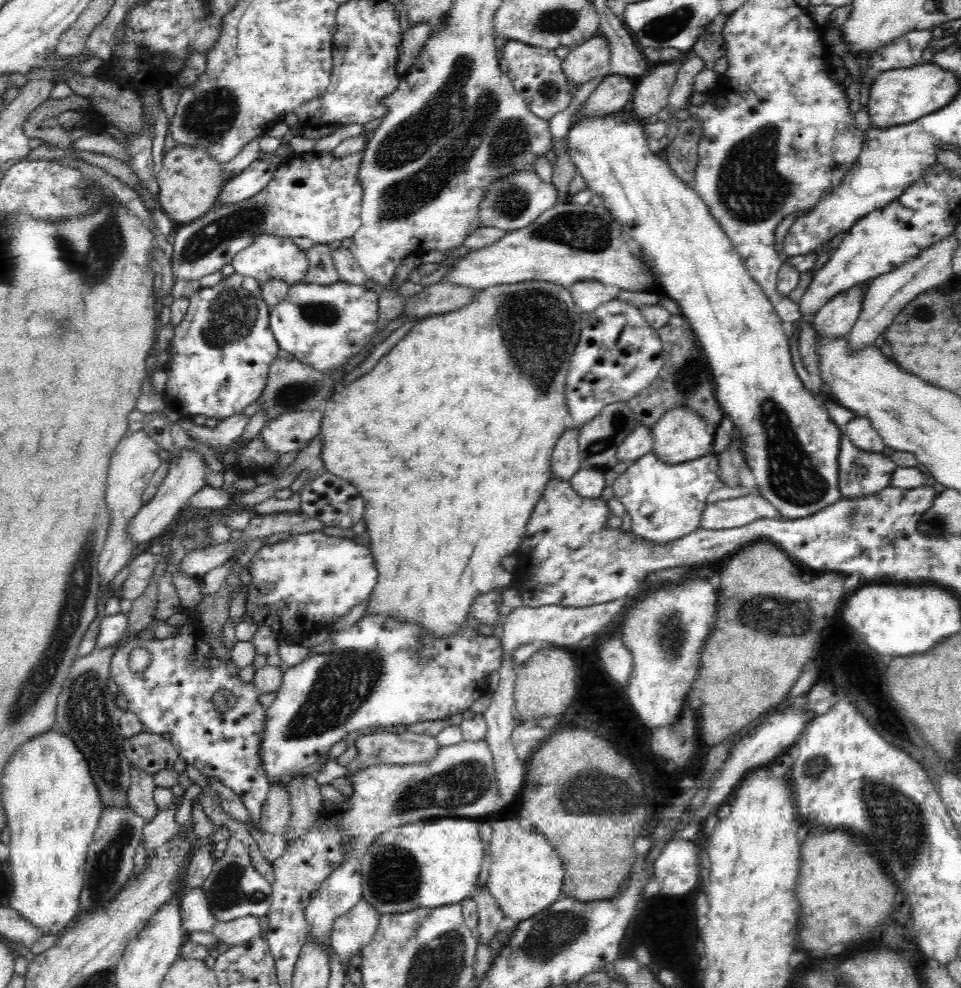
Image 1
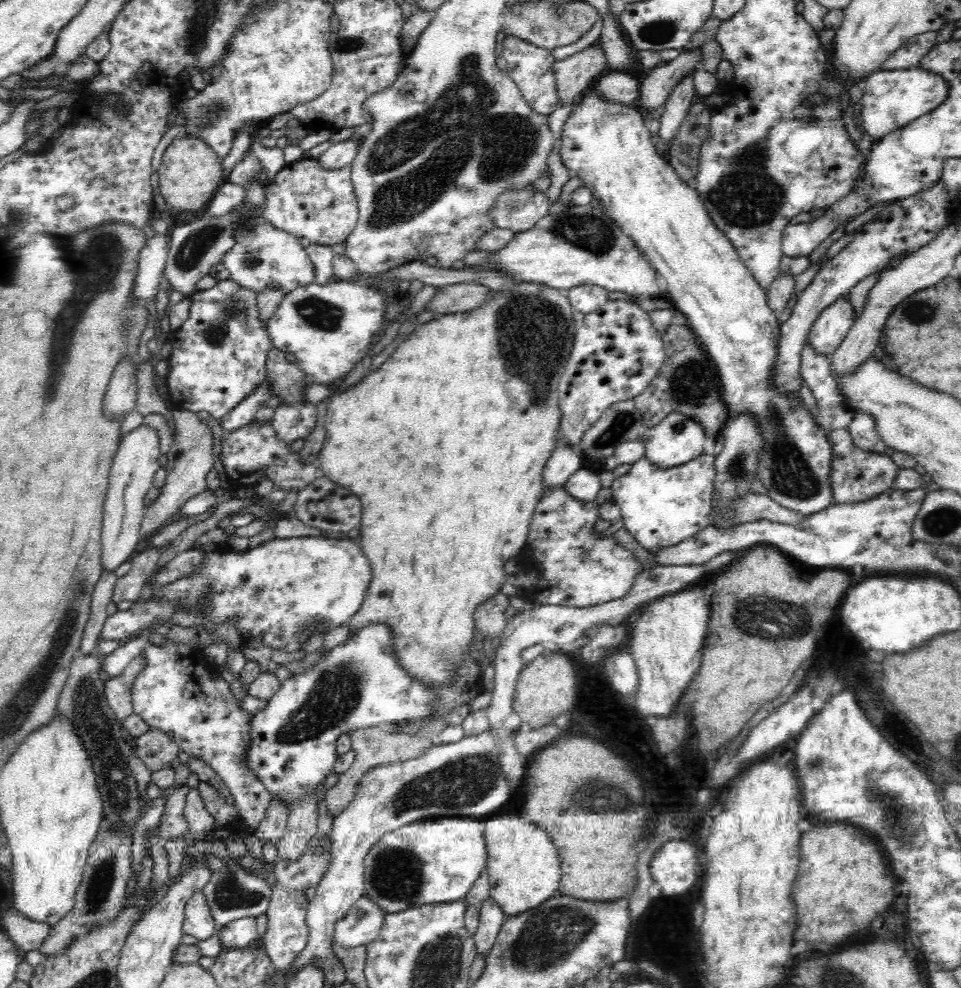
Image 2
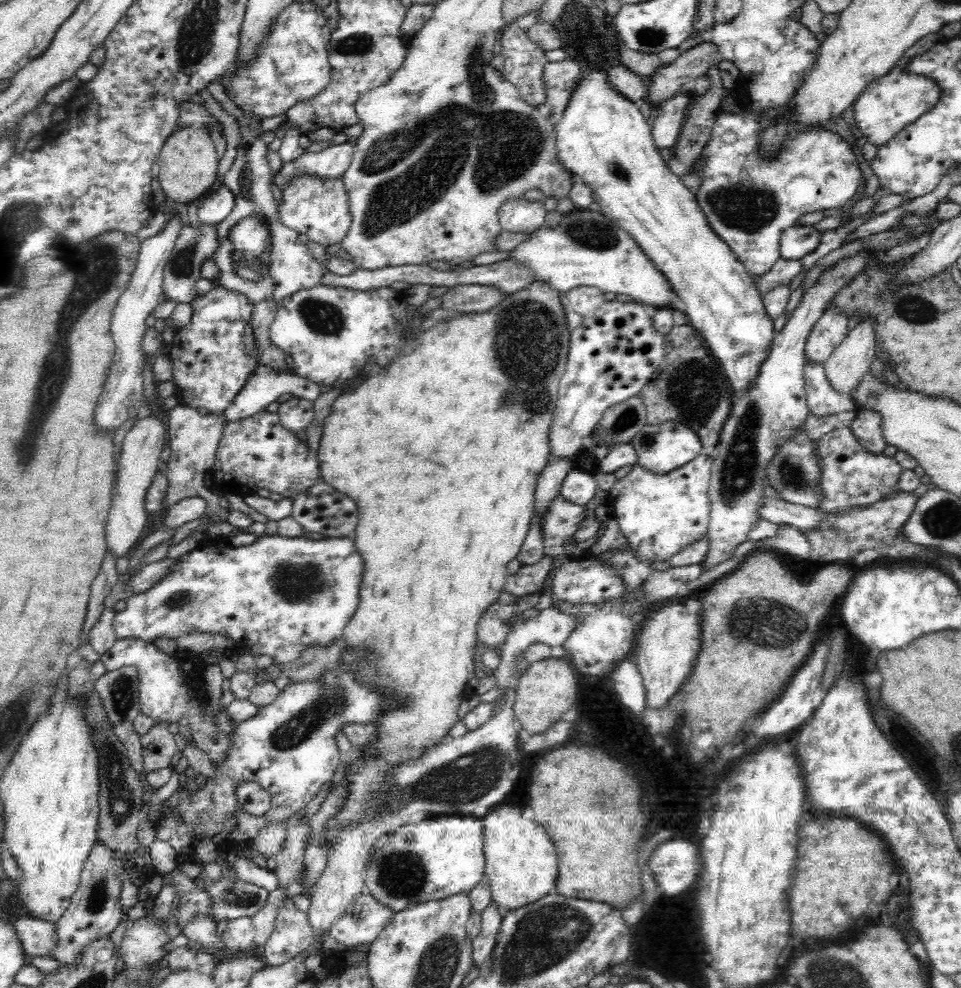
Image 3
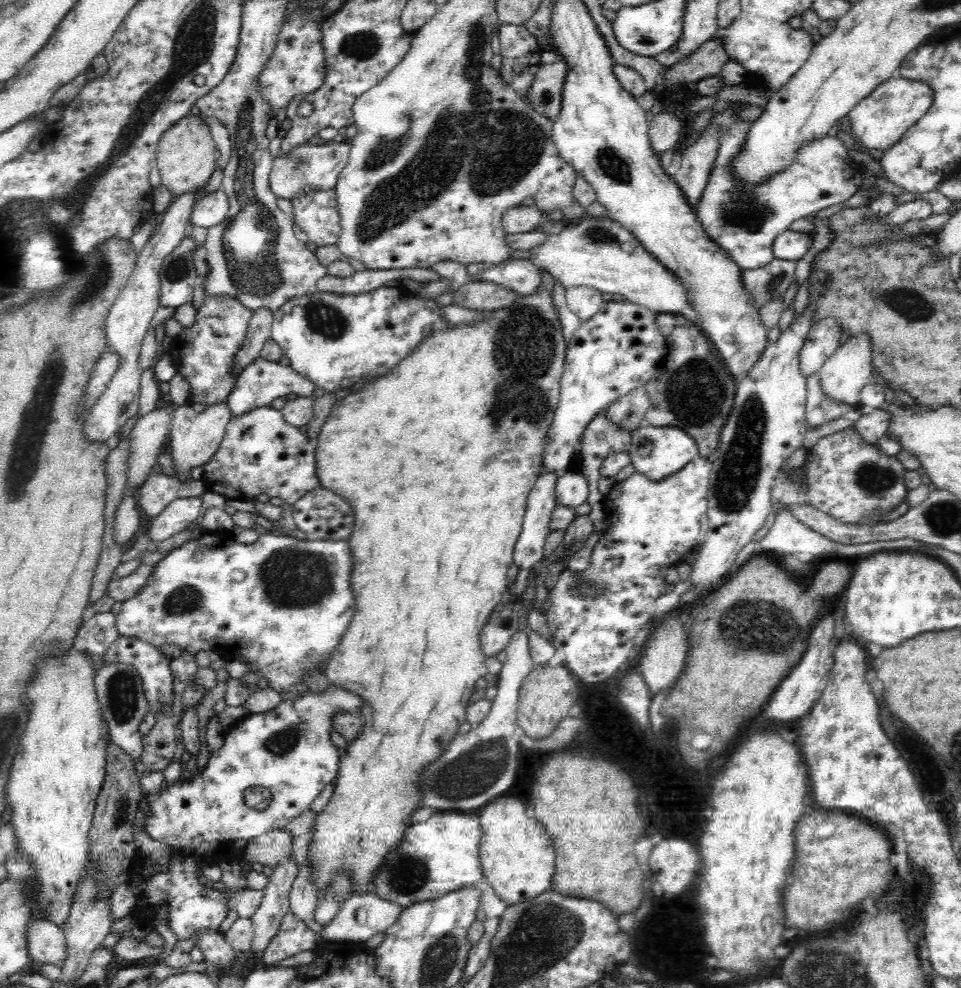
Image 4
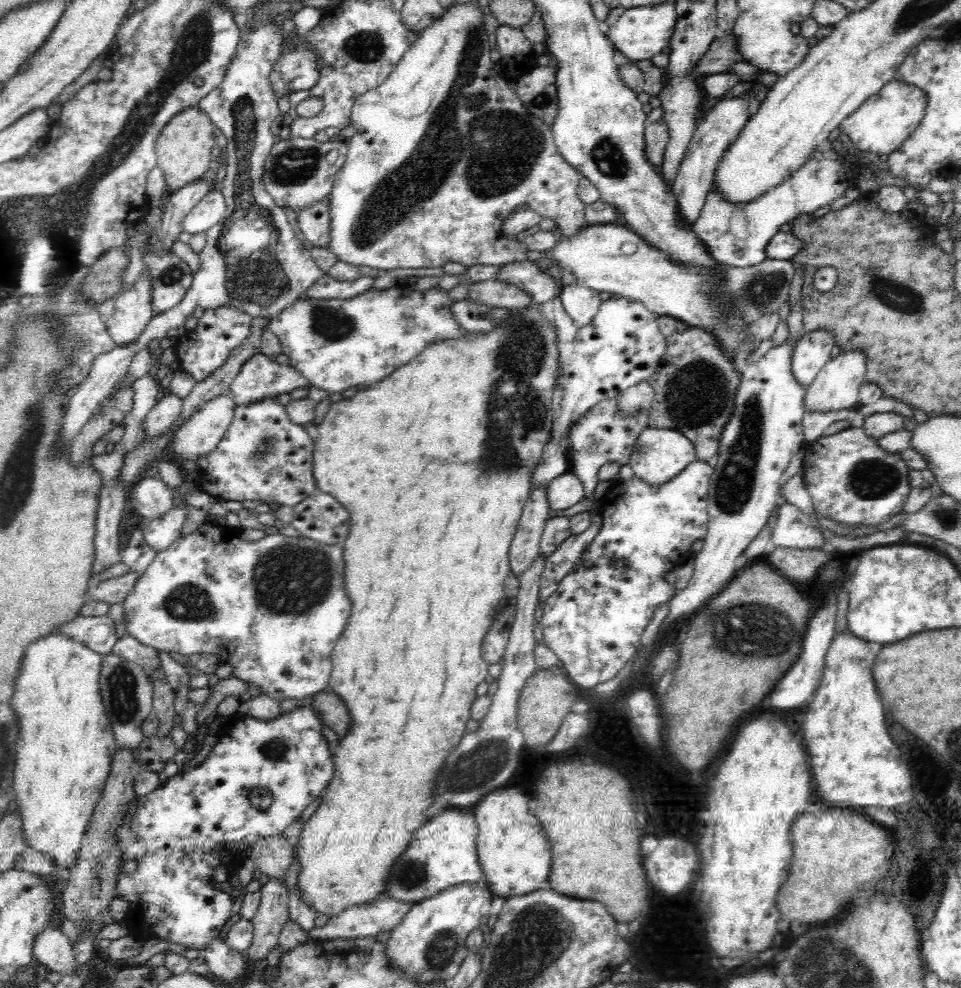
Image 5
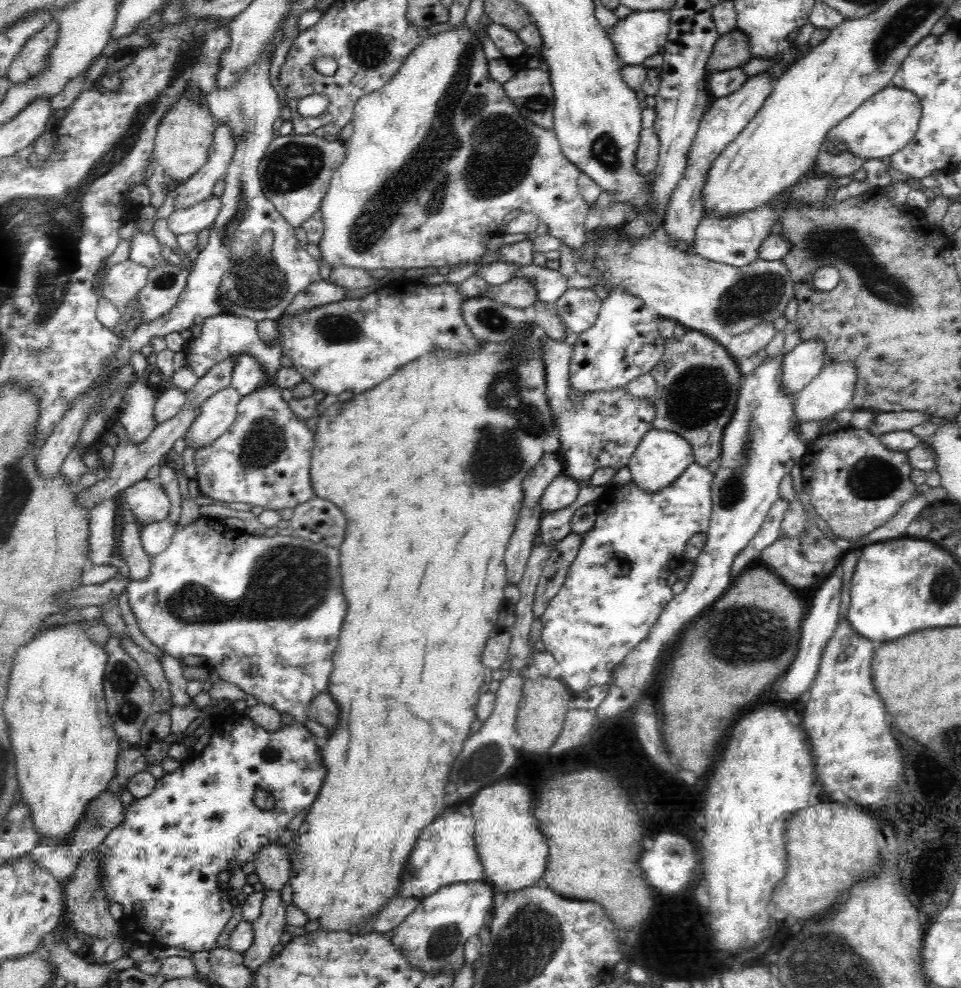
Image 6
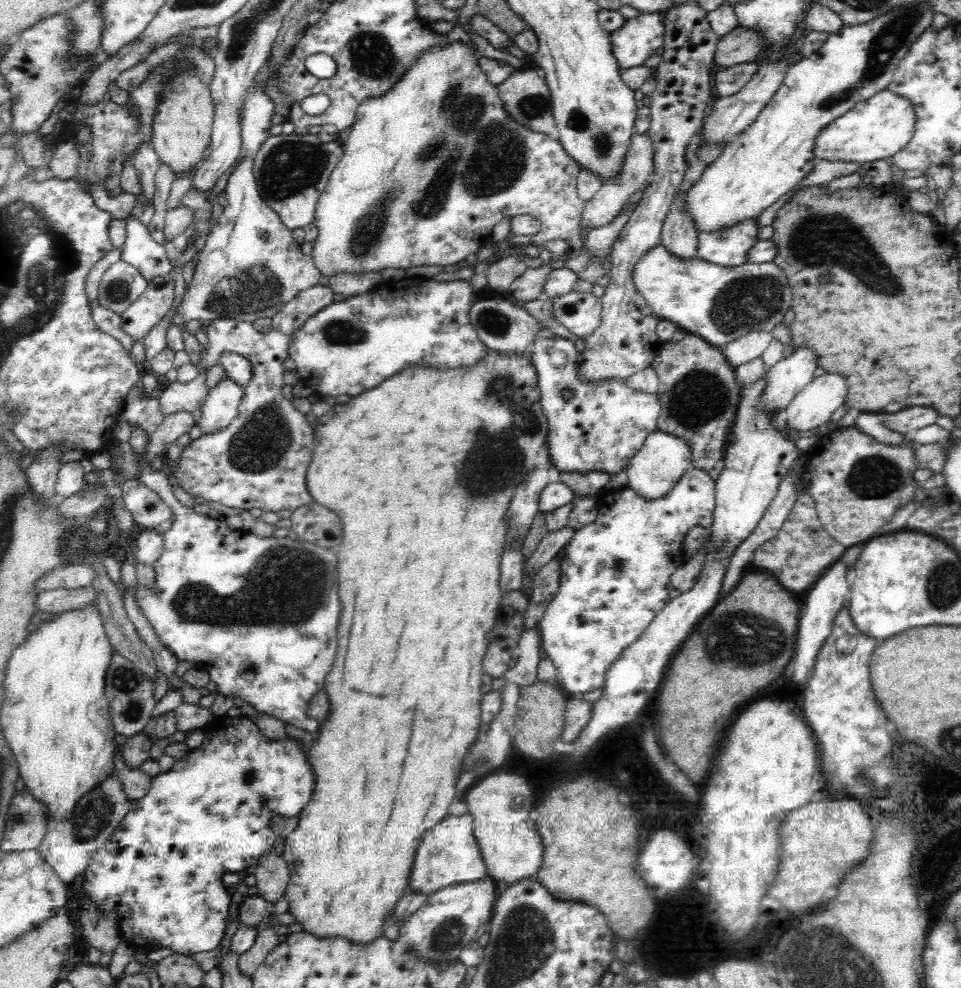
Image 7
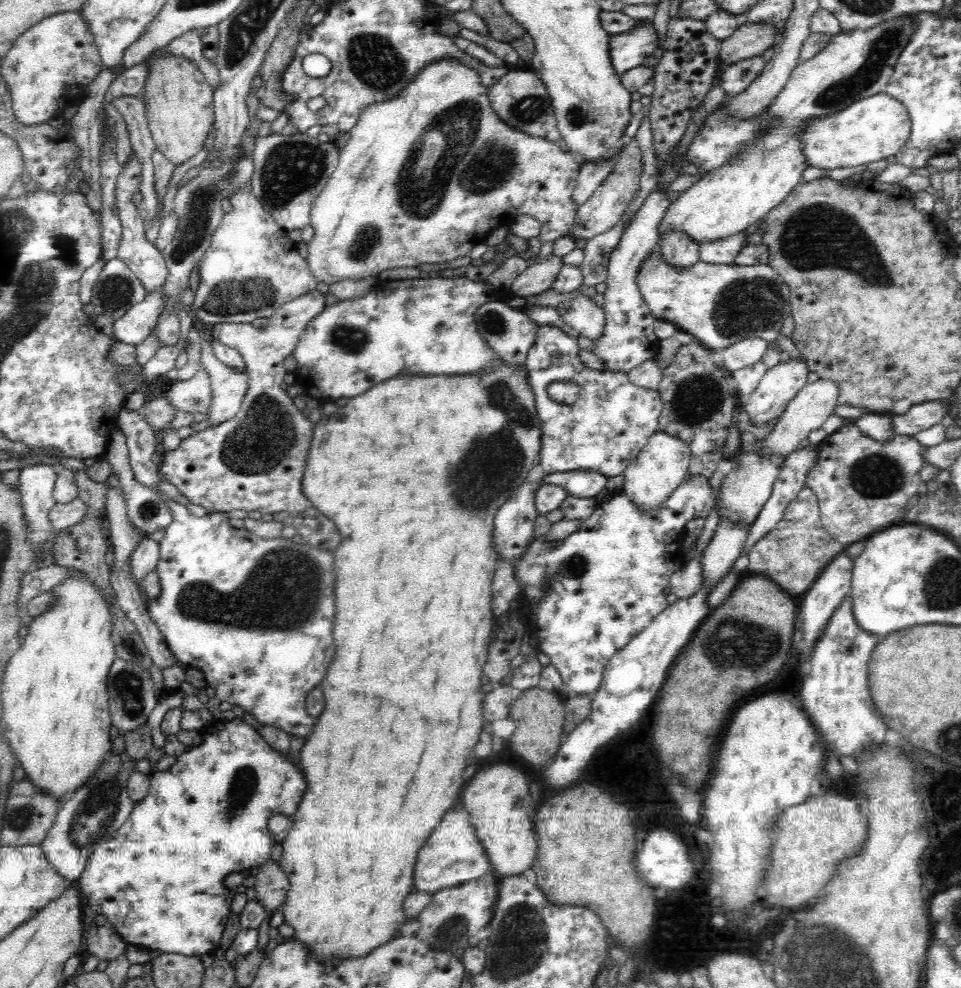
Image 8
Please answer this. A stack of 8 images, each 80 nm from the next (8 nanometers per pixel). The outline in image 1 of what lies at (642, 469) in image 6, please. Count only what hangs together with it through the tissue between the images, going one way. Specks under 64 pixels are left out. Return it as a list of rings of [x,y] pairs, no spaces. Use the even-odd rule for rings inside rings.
[[[674,407],[666,411],[666,414],[663,414],[658,423],[651,428],[651,439],[654,440],[651,451],[654,457],[660,459],[662,463],[677,465],[706,455],[706,448],[710,444],[713,445],[715,436],[698,413],[686,407]]]

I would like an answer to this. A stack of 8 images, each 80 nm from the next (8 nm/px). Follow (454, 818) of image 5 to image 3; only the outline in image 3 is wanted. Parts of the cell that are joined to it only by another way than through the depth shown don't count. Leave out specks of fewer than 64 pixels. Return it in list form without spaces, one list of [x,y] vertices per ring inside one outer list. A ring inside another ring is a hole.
[[[432,815],[414,825],[399,826],[375,840],[364,872],[365,890],[396,913],[422,902],[440,901],[452,894],[470,893],[472,888],[484,881],[482,844],[482,819],[472,815]]]

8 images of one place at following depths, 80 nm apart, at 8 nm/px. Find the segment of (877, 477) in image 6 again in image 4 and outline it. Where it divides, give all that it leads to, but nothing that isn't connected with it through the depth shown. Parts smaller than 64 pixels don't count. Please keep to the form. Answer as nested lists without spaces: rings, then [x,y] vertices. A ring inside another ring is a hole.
[[[855,427],[846,428],[846,430],[836,432],[836,434],[820,438],[808,450],[804,473],[807,477],[809,504],[840,522],[857,525],[868,524],[868,522],[876,524],[882,515],[894,510],[905,501],[909,492],[906,489],[904,478],[906,471],[907,468],[900,463],[897,456],[887,456],[878,449],[877,445],[866,443]]]

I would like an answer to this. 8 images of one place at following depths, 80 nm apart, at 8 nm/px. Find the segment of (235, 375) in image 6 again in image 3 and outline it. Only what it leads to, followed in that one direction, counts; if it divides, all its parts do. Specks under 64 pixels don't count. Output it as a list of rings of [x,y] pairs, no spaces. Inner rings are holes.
[[[261,361],[259,364],[248,374],[244,386],[240,388],[237,396],[234,396],[234,400],[224,410],[226,415],[226,421],[228,424],[230,422],[237,422],[250,417],[250,414],[256,414],[260,410],[265,410],[265,408],[278,400],[278,397],[285,392],[293,394],[294,397],[305,398],[314,402],[318,396],[320,396],[320,386],[314,382],[310,382],[297,374],[294,374],[290,368],[282,368],[282,370],[276,370],[275,368],[270,368]]]

